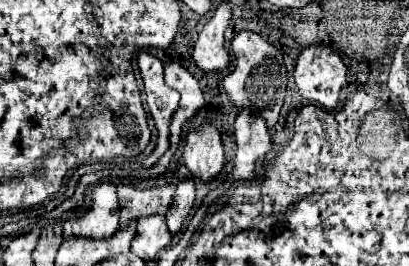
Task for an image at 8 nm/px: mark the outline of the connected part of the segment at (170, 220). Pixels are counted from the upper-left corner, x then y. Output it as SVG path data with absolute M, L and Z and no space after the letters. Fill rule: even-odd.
M183 179L177 185L177 193L175 193L175 201L173 201L171 209L165 215L165 223L171 231L171 235L177 235L183 229L183 223L189 217L193 203L195 203L195 183L193 183L193 179Z

